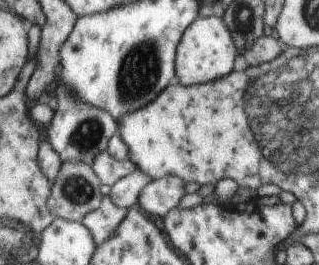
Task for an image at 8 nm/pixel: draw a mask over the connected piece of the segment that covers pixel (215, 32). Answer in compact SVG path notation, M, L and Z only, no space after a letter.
M218 16L199 17L184 33L177 49L176 71L183 86L201 85L229 76L233 72L236 51L231 27Z

